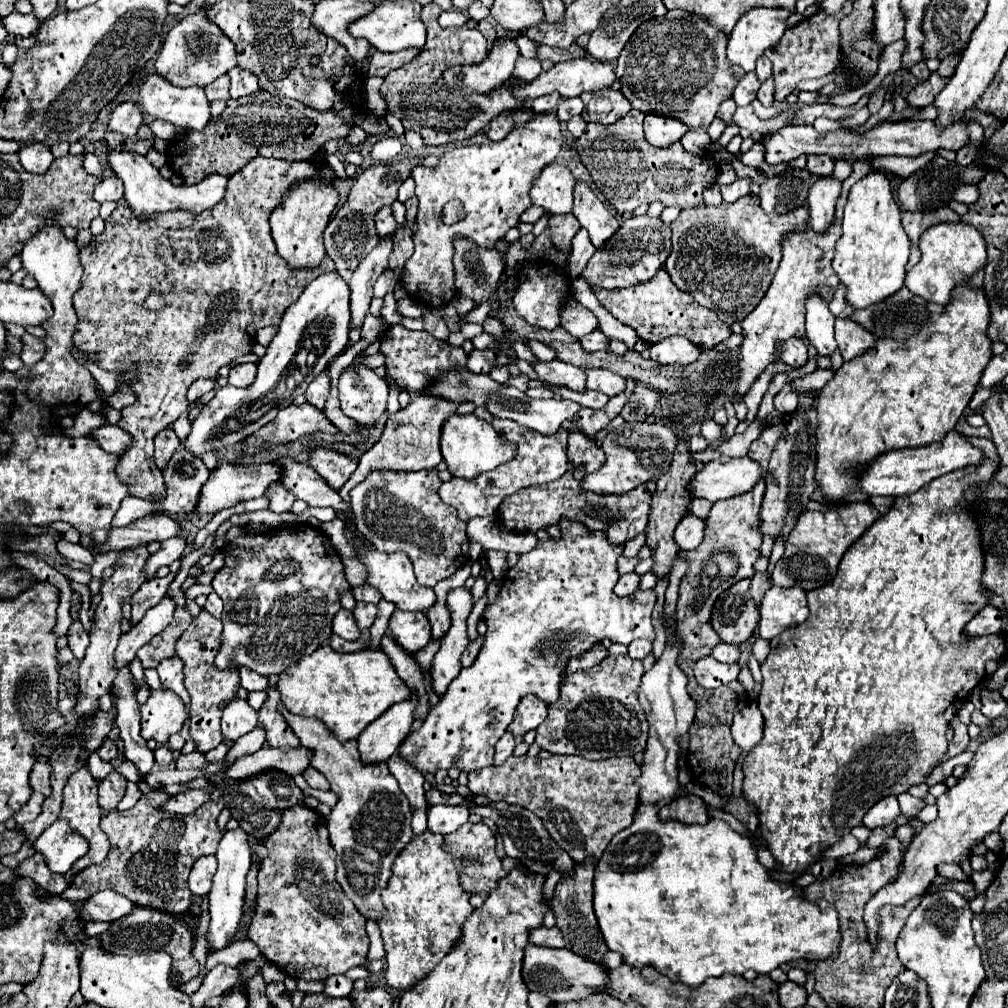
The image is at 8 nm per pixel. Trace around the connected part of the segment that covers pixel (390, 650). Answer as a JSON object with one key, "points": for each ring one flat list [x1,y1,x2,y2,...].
{"points":[[385,634,381,638,381,650,387,654,389,662,395,666,399,678,409,686,415,688,419,694,419,706,417,706,417,716,415,718,425,718,429,712,429,700,425,694,425,684,423,684,423,674,419,664,413,660,413,656,401,648,397,642,393,642,391,634]]}

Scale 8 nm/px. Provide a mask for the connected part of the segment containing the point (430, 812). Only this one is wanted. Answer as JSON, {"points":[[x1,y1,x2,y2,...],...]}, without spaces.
{"points":[[437,804,427,808,427,816,429,816,429,832,447,836,459,830,469,820,469,810,467,804,459,804,459,806]]}

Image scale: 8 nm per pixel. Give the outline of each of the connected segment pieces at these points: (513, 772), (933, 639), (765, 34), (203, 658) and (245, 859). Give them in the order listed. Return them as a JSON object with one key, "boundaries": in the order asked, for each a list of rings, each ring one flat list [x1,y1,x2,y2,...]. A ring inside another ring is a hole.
{"boundaries":[[[511,756,501,766,489,766,469,774,469,790,477,796,485,796,491,802,505,800,509,804,519,804,529,808,545,822,547,832,569,852,573,862,583,862,587,856,595,856,595,862,601,858,609,840,633,822,633,812,637,808,639,786,635,778,641,774,633,756,617,756,609,760,589,762,581,756,551,756,547,760,531,756]],[[971,438,971,442,985,452,985,464,973,468,961,468,957,472,949,472,931,484,923,486,919,492,895,498,893,508,881,516,843,556,839,564,839,572,827,586,821,586,807,594,809,602,809,618,799,624,797,628,789,628,789,632,783,632,771,640,771,652,767,660,761,664,763,674,763,688,759,694,759,710,765,718,765,732,763,740,753,748,747,758,743,760,743,794,749,804,757,808,759,816,759,832,761,838,767,842,767,848,771,850,777,870,779,872,805,872,813,862,821,860,821,854,837,844,841,836,849,834,851,828,859,826,865,812,875,806,881,798,891,794,907,792,911,786,917,786,927,780,927,776,935,770,937,762,943,760,947,754,947,726,951,718,957,716,957,710,969,700,969,694,973,688,985,678,985,664,989,660,1001,658,1005,654,1005,638,1001,634,981,636,977,640,971,640,969,644,961,642,961,632,965,624,971,620,971,616,981,610,987,600,983,598,983,584,981,584,981,572,983,572,983,556,981,556,981,540,977,540,977,528,973,528,973,520,969,520,969,512,963,508,957,508,961,504,961,492,965,490,965,484,973,484,973,480,989,480,993,472,997,470,997,450,995,444,987,438]],[[755,8,753,12,747,12,745,16,741,16,741,20,735,24,731,36,729,36,729,44,727,44,727,58,741,66,745,72,755,70,755,60,773,44,777,44,777,40,783,36,785,32,785,12,773,12,769,8]],[[201,612,197,618,193,618,189,628,181,634,181,638,175,644,175,656,179,656,185,664,183,666,185,688,191,696,191,738,197,742,199,752,209,752,223,742,219,726,221,720,219,702,231,702,239,688,237,668,233,668,233,672,217,672,217,668,213,668,213,660,221,644,221,628,223,628,221,620]],[[237,828,229,830,217,848,217,860,219,868,213,876,213,888,209,892,209,912,211,912,211,922,209,922,209,950,217,952,229,946,231,936,237,932,241,914,243,914,243,896,245,896,245,876,251,866,251,848,247,844,247,832]]]}

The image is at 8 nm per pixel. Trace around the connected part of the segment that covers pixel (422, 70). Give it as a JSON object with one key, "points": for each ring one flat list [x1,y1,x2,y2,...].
{"points":[[433,2,423,8,421,20,427,26,425,46,411,62,389,72,381,86,381,94,385,96,389,110,401,118,405,130,419,132,423,136,423,142,429,146,463,142,481,132,481,128,487,128,487,124,497,114,509,112,509,108,513,108,513,96,509,96,509,86,503,86,499,88,499,92,491,92,489,96,477,96,477,92,469,92,465,88,445,88,441,78,443,70,457,64,483,62,487,56,487,46,479,30,471,30,467,26,441,28,437,24,439,14,441,8,437,8,437,4]]}

